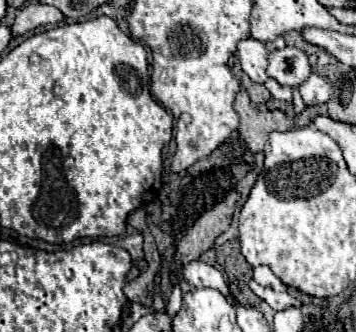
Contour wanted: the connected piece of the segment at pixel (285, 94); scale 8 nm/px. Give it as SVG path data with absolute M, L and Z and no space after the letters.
M269 79L267 83L265 83L265 87L269 89L269 93L275 97L275 99L281 99L281 101L287 101L287 103L291 103L291 89L289 87L283 87L283 85L279 85L275 79Z

